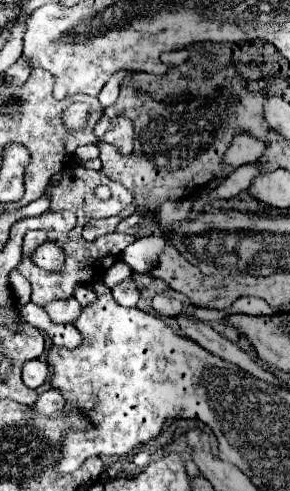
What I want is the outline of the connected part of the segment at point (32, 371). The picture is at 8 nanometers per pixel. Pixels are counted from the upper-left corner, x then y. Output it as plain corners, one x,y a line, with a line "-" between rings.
40,359
26,361
22,369
22,381
26,387
32,387
32,389
44,385
48,381
48,365

